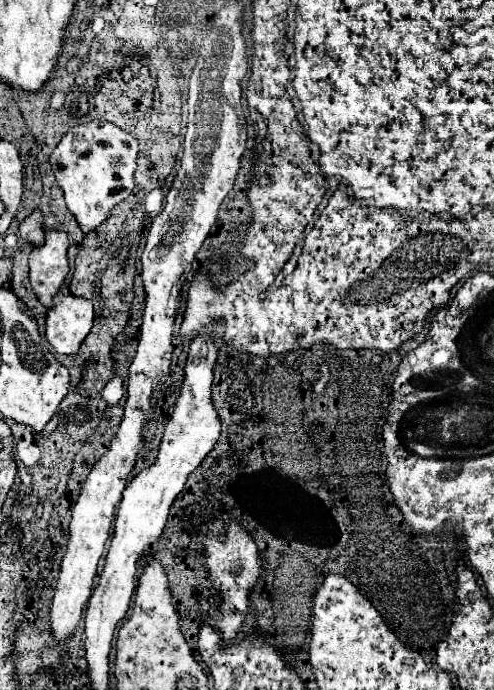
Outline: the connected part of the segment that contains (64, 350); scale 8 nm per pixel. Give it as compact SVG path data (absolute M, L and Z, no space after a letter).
M57 294L45 316L45 336L59 354L75 354L93 326L93 304L73 294Z

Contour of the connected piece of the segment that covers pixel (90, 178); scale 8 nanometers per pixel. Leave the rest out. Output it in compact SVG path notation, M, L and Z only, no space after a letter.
M99 118L73 126L53 150L49 158L51 170L65 192L69 212L85 234L95 230L107 218L109 210L131 194L137 152L139 146L131 134Z

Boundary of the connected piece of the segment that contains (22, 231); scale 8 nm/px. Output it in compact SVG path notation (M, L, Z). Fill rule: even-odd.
M35 210L35 212L31 212L21 224L19 224L19 236L23 238L23 240L27 240L29 244L33 244L33 246L41 246L43 244L43 214L41 214L41 210Z

